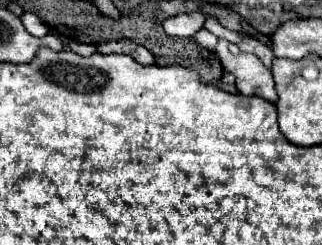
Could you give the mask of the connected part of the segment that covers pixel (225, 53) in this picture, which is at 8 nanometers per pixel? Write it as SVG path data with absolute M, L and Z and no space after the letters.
M220 39L216 53L228 73L236 77L236 87L242 95L256 95L270 103L276 103L276 89L272 81L272 71L252 53L232 53L228 41Z

